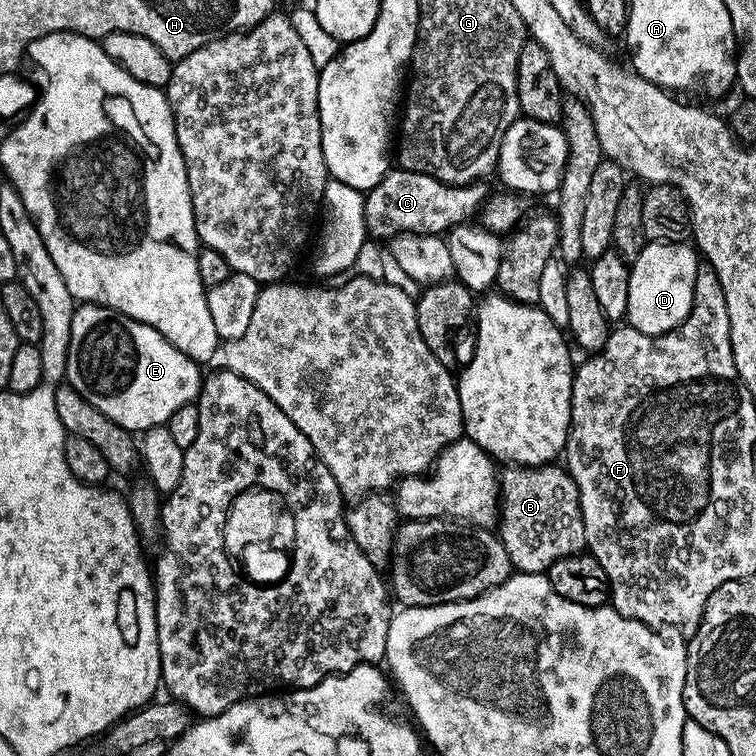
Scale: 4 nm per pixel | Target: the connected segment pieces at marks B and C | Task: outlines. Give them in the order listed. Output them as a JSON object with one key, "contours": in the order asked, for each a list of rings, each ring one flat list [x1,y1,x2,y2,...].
{"contours":[[[555,463,539,468,508,466,499,473,500,503,498,505,498,535,516,572,547,573,548,567,567,556,579,556,585,551,588,539,582,522,580,495,567,467,556,468]],[[393,167,364,198,364,230,369,237,391,238,400,232,444,234,458,224,467,224,483,208,490,195,487,183,444,184,421,172]]]}

